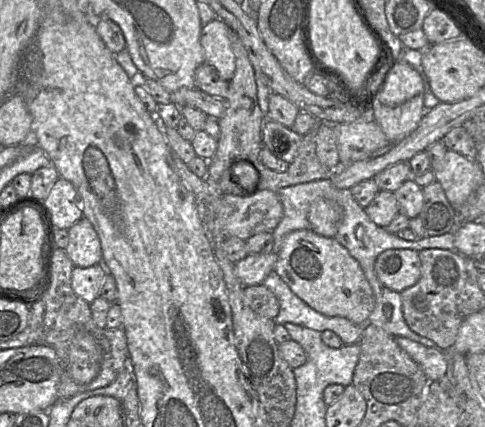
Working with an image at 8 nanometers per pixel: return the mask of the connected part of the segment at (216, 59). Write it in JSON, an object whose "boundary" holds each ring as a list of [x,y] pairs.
{"boundary":[[[215,17],[202,26],[200,34],[205,63],[213,66],[225,81],[232,79],[236,68],[231,32],[232,29],[224,21]]]}

